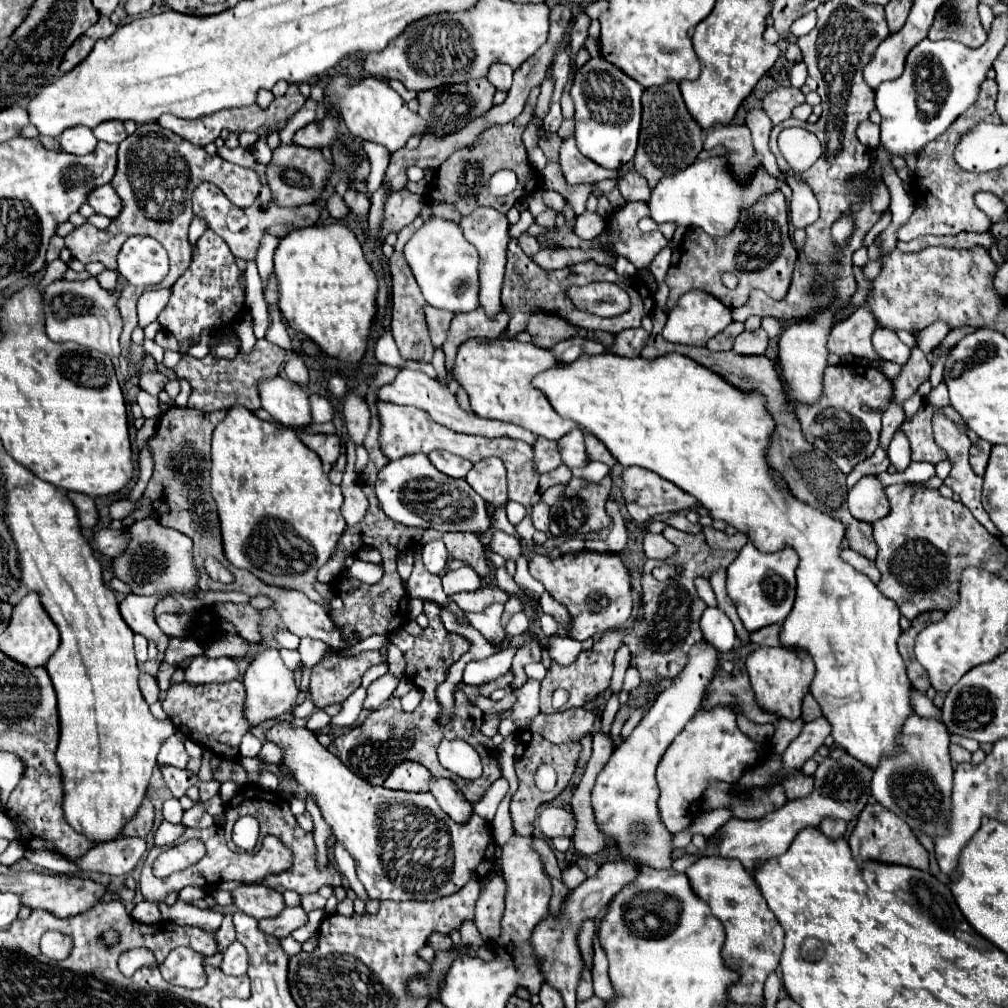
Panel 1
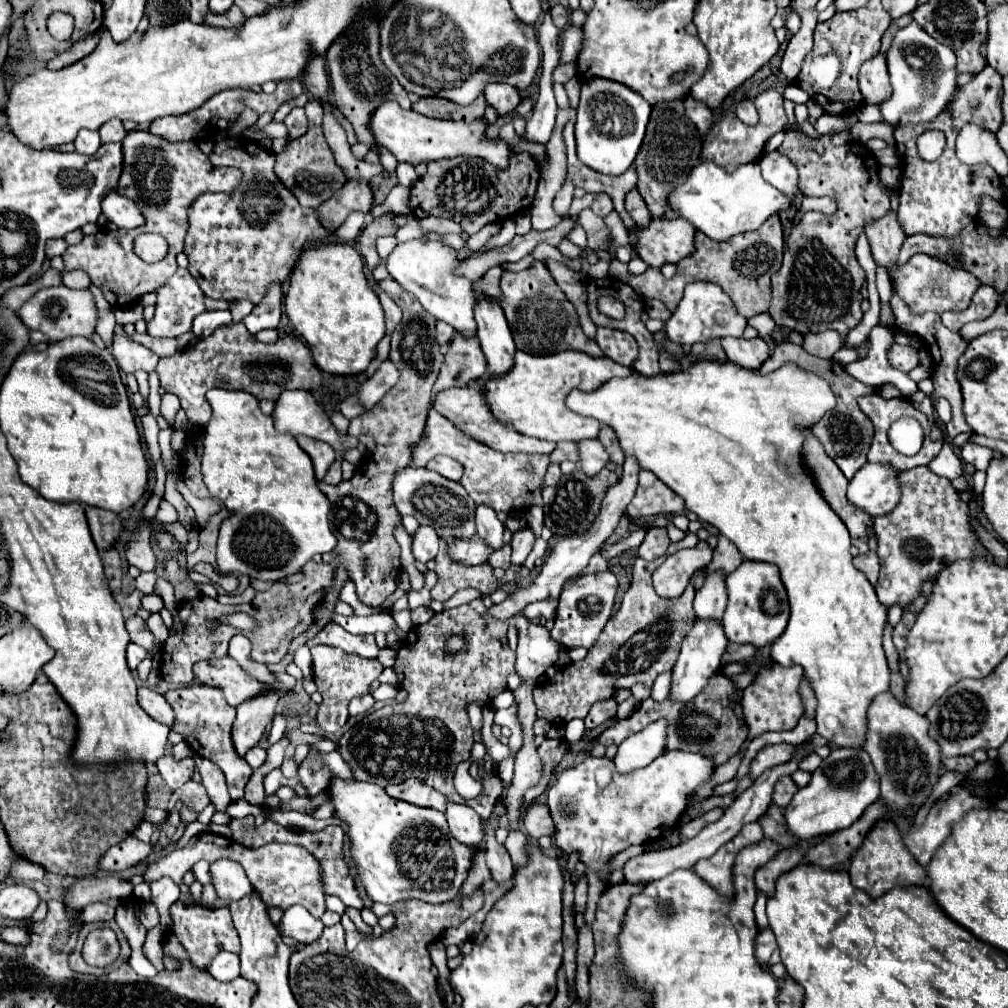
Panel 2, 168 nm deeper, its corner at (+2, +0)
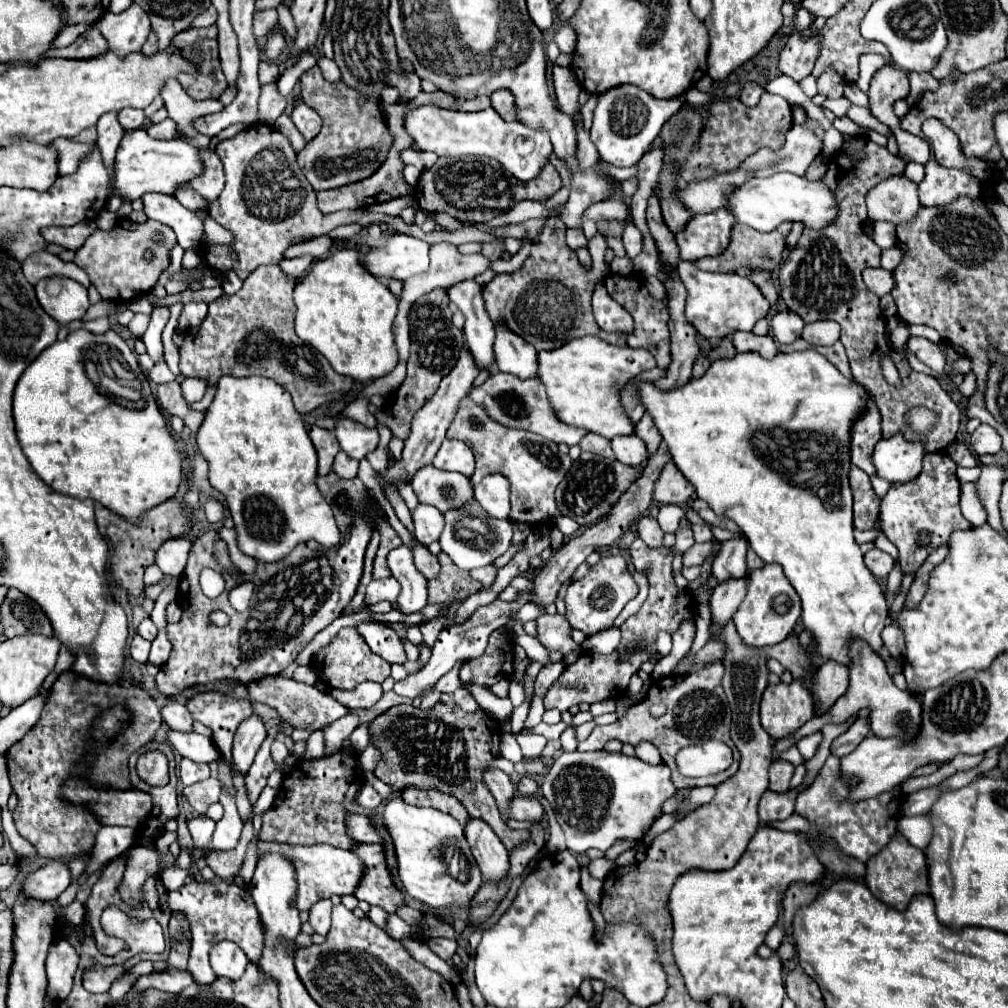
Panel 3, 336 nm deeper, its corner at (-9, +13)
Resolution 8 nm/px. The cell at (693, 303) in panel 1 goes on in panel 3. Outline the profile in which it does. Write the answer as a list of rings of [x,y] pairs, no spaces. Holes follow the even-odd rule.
[[[679,262],[677,272],[687,288],[687,306],[685,318],[703,338],[725,338],[737,330],[751,330],[757,320],[765,318],[771,310],[769,302],[761,290],[749,280],[735,272],[703,272],[697,270],[691,262]]]

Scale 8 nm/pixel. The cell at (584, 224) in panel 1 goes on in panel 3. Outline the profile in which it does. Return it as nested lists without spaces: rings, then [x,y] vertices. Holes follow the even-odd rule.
[[[628,256],[622,258],[615,257],[610,264],[610,270],[614,274],[628,276],[633,272],[633,264]]]

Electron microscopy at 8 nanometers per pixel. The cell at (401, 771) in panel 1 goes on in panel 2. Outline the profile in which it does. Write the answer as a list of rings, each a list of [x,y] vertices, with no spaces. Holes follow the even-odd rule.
[[[414,779],[404,781],[400,785],[388,785],[386,793],[394,799],[400,799],[400,801],[406,801],[418,807],[432,807],[440,813],[446,811],[446,803],[448,803],[436,789],[428,787],[426,783],[418,783]]]

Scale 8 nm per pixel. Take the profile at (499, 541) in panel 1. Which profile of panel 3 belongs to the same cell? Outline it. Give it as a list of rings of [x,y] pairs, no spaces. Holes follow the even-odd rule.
[[[491,474],[475,486],[477,502],[491,514],[493,518],[507,520],[509,518],[509,482],[503,474]]]

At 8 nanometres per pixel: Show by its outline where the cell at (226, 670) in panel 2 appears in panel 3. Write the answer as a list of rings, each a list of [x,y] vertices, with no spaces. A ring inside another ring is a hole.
[[[265,676],[261,680],[243,684],[249,692],[249,698],[255,702],[263,702],[273,706],[281,718],[291,724],[293,728],[311,728],[311,730],[321,730],[323,726],[331,724],[333,720],[341,718],[347,714],[347,708],[343,704],[339,704],[335,698],[331,698],[329,694],[317,690],[315,686],[297,682],[293,678],[285,678],[285,676]]]

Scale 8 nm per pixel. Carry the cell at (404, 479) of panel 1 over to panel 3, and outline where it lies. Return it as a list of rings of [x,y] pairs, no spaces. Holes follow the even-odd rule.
[[[433,464],[419,468],[411,486],[421,504],[431,504],[441,512],[457,510],[467,502],[475,502],[473,484],[467,476],[439,470]]]

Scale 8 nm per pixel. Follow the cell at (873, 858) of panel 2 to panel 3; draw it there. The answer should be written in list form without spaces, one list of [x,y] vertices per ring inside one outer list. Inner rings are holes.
[[[893,834],[891,842],[881,850],[881,854],[875,854],[867,860],[867,874],[865,874],[865,884],[867,888],[875,894],[875,898],[883,900],[885,904],[905,910],[913,894],[929,894],[929,876],[927,876],[927,860],[925,852],[911,846],[903,834]]]

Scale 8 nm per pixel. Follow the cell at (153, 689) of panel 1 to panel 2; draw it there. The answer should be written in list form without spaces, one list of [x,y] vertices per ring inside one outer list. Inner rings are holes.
[[[140,687],[138,689],[138,705],[156,721],[172,727],[174,723],[174,711],[172,707],[166,703],[166,699],[162,695],[158,695],[156,691],[148,689],[148,687]]]

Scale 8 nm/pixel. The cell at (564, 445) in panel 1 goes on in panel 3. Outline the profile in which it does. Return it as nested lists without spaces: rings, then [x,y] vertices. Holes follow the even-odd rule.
[[[631,434],[631,436],[615,436],[611,440],[611,448],[615,452],[615,458],[619,462],[623,462],[623,464],[637,466],[637,464],[647,460],[647,448],[635,434]]]

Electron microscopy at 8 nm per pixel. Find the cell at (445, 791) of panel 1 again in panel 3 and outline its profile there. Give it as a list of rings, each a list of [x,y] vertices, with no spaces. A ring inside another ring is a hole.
[[[469,818],[465,826],[465,836],[475,860],[479,862],[483,878],[485,880],[503,878],[509,866],[509,852],[503,846],[503,842],[495,838],[491,826],[479,822],[479,818]]]

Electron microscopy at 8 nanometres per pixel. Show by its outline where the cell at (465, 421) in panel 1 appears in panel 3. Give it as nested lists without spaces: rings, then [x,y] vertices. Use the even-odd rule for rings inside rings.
[[[491,374],[481,386],[473,386],[473,390],[467,394],[473,402],[479,402],[487,414],[491,414],[491,418],[495,418],[495,422],[507,426],[507,428],[519,428],[519,430],[529,430],[535,432],[551,442],[565,442],[567,446],[575,446],[583,434],[587,434],[587,430],[583,428],[575,428],[575,426],[567,426],[561,424],[555,414],[551,412],[549,404],[547,404],[547,396],[545,396],[545,388],[539,380],[521,380],[517,376],[511,374]]]

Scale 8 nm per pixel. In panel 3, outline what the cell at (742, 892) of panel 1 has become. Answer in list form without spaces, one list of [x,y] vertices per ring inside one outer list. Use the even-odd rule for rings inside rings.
[[[767,790],[761,796],[759,802],[759,820],[763,824],[775,822],[775,820],[785,820],[795,812],[795,800],[797,800],[799,790],[789,790],[789,792],[771,792]]]

